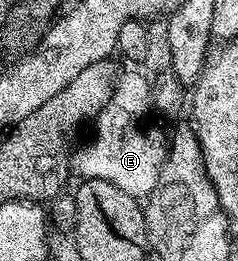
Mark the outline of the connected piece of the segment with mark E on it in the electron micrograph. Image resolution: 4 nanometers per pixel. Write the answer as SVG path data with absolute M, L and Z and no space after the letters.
M135 73L126 75L114 84L114 94L104 105L104 109L93 120L94 136L79 149L73 152L70 159L70 170L79 180L99 179L108 181L108 185L116 185L116 189L124 189L124 193L135 197L148 197L158 186L158 178L162 172L162 162L168 150L164 142L154 144L142 132L142 118L151 114L150 86L145 75Z

